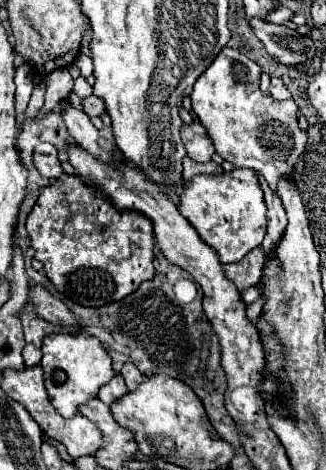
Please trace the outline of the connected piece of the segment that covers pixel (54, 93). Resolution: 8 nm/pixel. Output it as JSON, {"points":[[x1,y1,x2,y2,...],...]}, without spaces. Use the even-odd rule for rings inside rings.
{"points":[[67,68,56,69,46,76,46,94,44,105,39,111,40,118,50,111,56,111,59,101,73,90,74,85]]}

